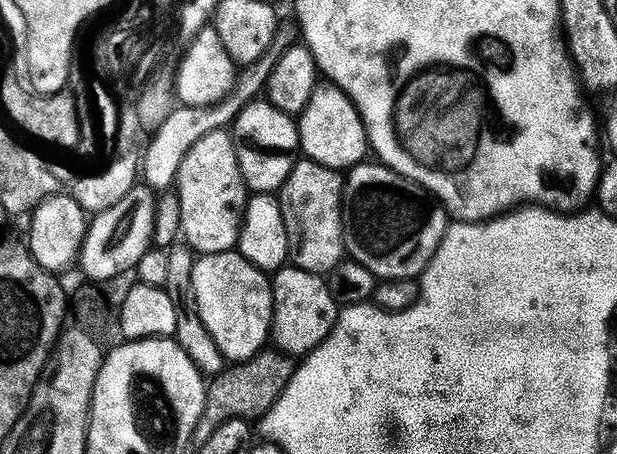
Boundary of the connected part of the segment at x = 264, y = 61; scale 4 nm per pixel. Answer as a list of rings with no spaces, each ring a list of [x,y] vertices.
[[[284,34],[276,35],[275,40],[269,46],[269,50],[261,58],[257,58],[257,62],[252,64],[244,64],[238,69],[235,77],[235,85],[233,90],[229,90],[229,94],[225,94],[225,98],[221,98],[216,104],[210,104],[209,106],[175,106],[172,107],[171,112],[165,118],[165,122],[161,122],[161,126],[154,129],[151,141],[148,142],[147,148],[145,144],[145,151],[141,156],[141,180],[146,187],[150,188],[152,192],[156,194],[162,194],[176,187],[179,179],[179,170],[181,168],[181,162],[185,160],[185,154],[189,154],[189,150],[193,148],[201,140],[201,138],[213,134],[214,132],[221,132],[230,129],[236,118],[241,114],[241,110],[245,106],[254,102],[254,100],[260,99],[266,93],[267,83],[269,78],[273,74],[273,70],[280,58],[286,54],[291,47],[293,47],[293,40],[289,37],[283,36]]]

